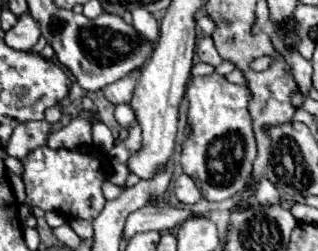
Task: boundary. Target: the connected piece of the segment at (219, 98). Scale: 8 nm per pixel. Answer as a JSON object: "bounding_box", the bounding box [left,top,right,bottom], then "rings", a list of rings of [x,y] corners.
{"bounding_box":[180,72,256,200],"rings":[[[214,72],[208,76],[192,78],[186,86],[186,98],[188,98],[190,134],[182,142],[182,154],[180,154],[180,164],[184,172],[196,182],[206,200],[226,200],[232,198],[234,194],[240,194],[252,178],[252,164],[256,160],[256,138],[252,130],[252,118],[248,112],[250,90],[246,86],[232,84],[226,80],[226,76]]]}

